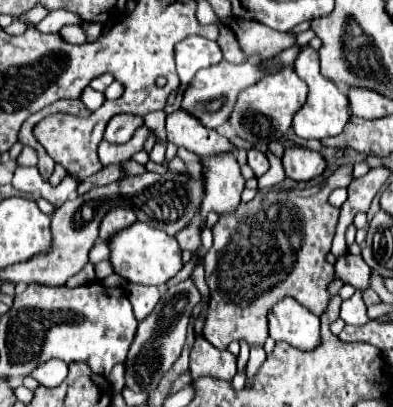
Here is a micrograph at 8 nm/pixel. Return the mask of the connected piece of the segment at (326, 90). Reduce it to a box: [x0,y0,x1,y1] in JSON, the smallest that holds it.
[293,45,349,139]

